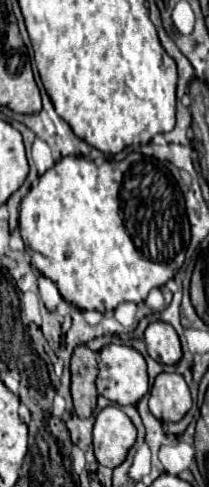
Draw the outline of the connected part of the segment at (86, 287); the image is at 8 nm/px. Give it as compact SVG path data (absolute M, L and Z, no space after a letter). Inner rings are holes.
M137 152L130 153L124 160L122 160L117 166L117 168L110 161L105 161L104 164L94 164L92 160L86 160L86 158L82 158L82 156L66 156L66 158L62 158L60 162L56 162L44 176L40 176L40 180L38 180L38 184L34 184L32 188L30 188L30 192L24 196L24 200L22 200L22 204L20 204L19 208L19 219L18 226L20 228L20 232L22 232L22 238L24 238L24 242L26 242L26 248L28 248L28 252L34 252L34 254L42 254L50 264L36 264L34 262L34 266L46 276L46 278L50 278L54 284L56 284L56 288L60 290L60 294L62 294L62 298L64 300L68 300L70 304L74 304L76 308L80 308L80 310L98 310L98 312L110 312L110 310L114 310L120 302L134 302L134 304L138 304L138 302L142 302L142 300L146 300L146 296L148 296L148 292L152 290L152 288L160 288L160 286L164 286L174 274L176 274L176 270L182 266L182 262L184 262L184 256L186 256L186 248L188 248L188 242L190 242L190 224L188 224L188 218L186 218L186 208L184 208L184 196L182 196L182 190L178 188L178 184L176 184L176 180L174 180L174 176L170 174L170 170L162 164L162 162L158 162L158 160L154 160L154 158L144 158L144 156ZM140 161L140 184L138 186L126 186L126 182L123 180L123 176L127 171L127 168L134 163Z

